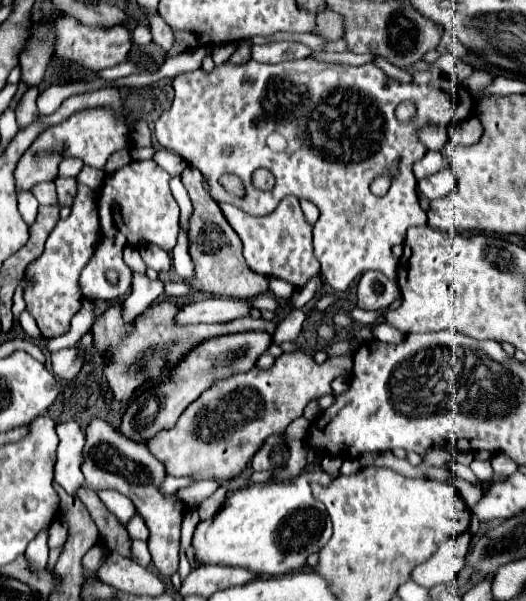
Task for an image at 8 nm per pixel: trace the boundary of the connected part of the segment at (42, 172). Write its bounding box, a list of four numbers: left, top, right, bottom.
[16,95,152,191]

